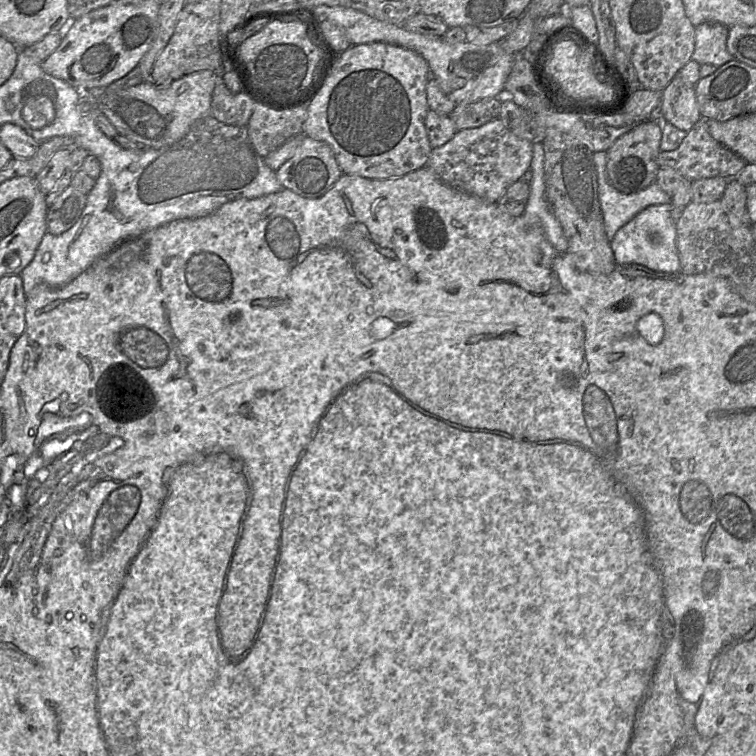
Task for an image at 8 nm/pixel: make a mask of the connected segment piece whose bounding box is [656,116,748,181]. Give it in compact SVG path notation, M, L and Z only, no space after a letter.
M701 116L677 149L660 151L656 159L659 167L672 168L691 181L717 176L728 179L736 177L748 163L711 136L707 120Z

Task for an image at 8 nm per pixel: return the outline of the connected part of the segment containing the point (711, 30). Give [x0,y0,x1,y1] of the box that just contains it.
[691,22,732,67]

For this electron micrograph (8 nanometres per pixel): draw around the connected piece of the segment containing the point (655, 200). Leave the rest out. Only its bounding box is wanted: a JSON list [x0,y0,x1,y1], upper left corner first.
[593,151,672,241]

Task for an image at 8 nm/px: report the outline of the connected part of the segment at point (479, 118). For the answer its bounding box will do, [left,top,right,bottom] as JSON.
[449,98,501,130]

